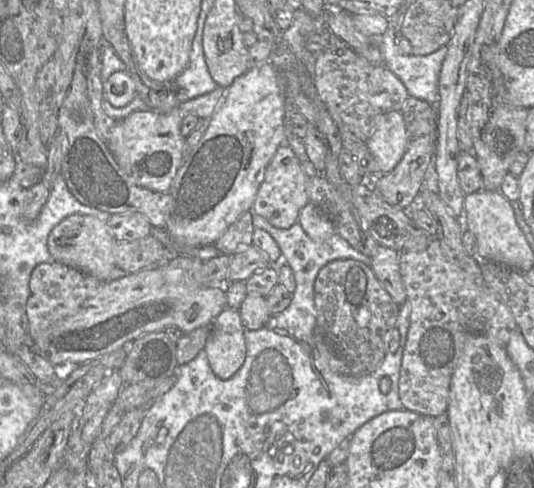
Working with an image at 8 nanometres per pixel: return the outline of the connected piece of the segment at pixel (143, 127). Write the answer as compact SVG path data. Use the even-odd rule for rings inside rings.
M180 107L167 114L152 110L134 112L111 129L109 149L120 168L137 185L155 192L169 192L185 154L187 138L181 134L185 114Z

